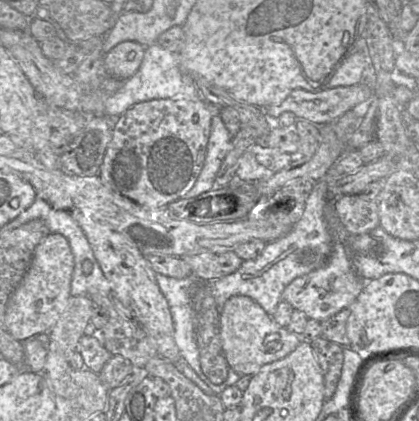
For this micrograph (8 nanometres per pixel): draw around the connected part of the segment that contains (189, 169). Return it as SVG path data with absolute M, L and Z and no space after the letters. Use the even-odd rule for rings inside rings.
M156 99L141 102L130 107L118 118L113 127L112 138L107 146L100 170L98 172L98 177L110 190L134 201L141 206L149 208L166 208L171 202L184 198L184 195L195 184L204 165L207 153L207 144L211 131L213 107L214 106L208 104L203 99L200 101Z

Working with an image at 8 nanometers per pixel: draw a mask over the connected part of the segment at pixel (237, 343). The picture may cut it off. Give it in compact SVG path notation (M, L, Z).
M244 295L231 297L223 304L219 317L219 333L229 367L240 377L255 375L262 366L286 357L301 343L301 335L278 325L257 302Z

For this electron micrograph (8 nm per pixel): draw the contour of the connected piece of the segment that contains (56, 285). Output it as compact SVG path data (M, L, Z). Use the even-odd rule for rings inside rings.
M49 234L35 248L23 279L12 293L6 308L6 330L24 342L49 333L59 320L71 297L74 258L69 242L60 234Z

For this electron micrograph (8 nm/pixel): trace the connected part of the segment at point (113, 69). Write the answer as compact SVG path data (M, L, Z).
M124 41L114 46L102 57L102 72L119 80L126 80L139 69L144 56L144 46Z

